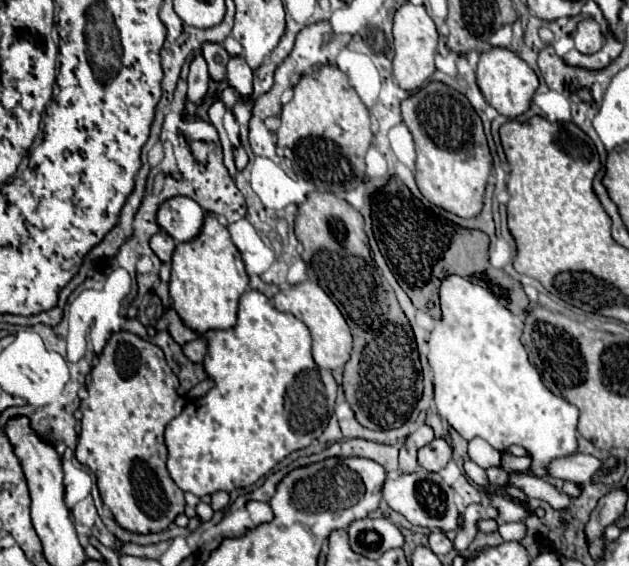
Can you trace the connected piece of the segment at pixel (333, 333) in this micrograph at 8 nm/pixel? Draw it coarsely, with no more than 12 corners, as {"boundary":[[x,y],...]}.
{"boundary":[[319,284],[275,294],[277,310],[307,324],[317,366],[343,368],[351,332]]}

